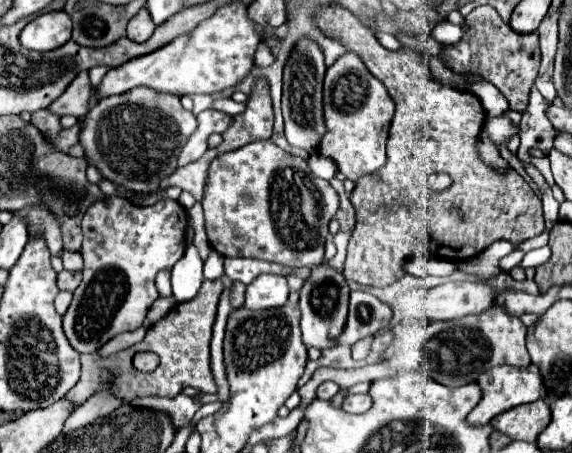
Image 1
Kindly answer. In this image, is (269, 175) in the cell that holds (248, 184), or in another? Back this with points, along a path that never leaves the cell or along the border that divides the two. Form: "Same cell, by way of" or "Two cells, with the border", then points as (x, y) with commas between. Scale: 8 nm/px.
Same cell, by way of (259, 184)

